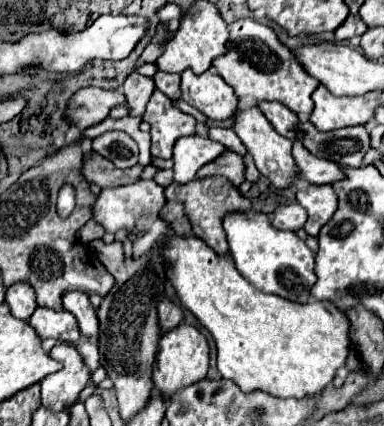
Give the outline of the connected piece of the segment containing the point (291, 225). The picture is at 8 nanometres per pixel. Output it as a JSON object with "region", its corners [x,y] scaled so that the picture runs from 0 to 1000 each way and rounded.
{"region":[[[776,477],[755,481],[724,481],[714,500],[703,505],[703,519],[719,538],[745,538],[745,542],[771,542],[786,538],[797,523],[797,495]]]}

